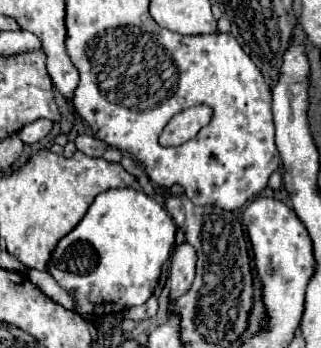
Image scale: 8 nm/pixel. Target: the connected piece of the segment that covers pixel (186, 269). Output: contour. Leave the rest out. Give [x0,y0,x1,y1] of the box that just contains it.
[169,241,197,299]

